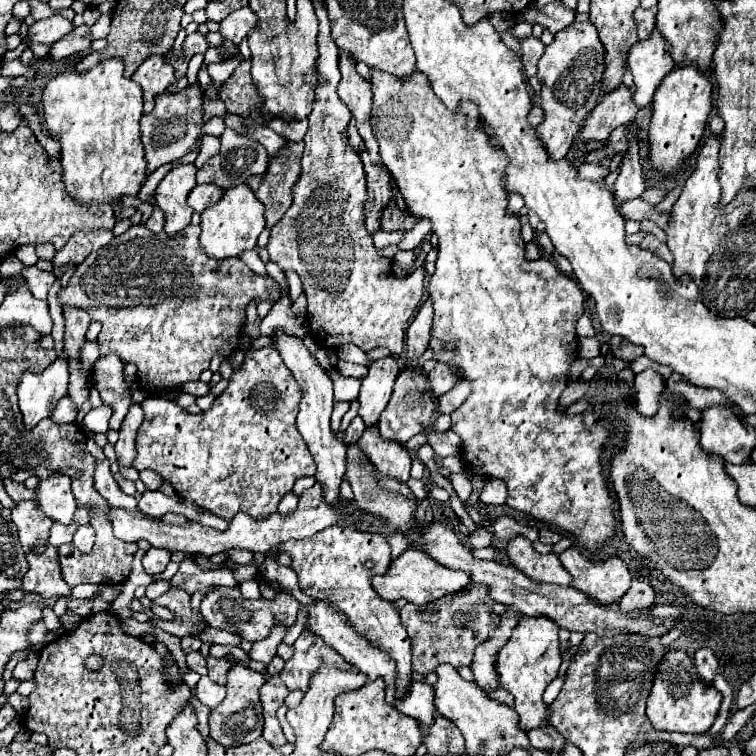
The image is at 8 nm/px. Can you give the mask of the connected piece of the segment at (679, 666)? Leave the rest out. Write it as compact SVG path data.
M670 648L656 672L656 680L646 702L646 716L650 718L652 726L666 732L704 734L714 724L720 704L722 694L714 686L700 682L700 674L696 672L692 658L684 650Z

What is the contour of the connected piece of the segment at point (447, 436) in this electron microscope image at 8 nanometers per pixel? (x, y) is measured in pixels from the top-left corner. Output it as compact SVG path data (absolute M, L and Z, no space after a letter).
M454 430L430 432L430 446L436 456L458 456L460 454L460 436Z

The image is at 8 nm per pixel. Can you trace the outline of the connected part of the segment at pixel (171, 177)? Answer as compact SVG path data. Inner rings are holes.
M178 164L162 178L162 182L156 188L156 204L166 214L164 232L168 236L176 236L190 224L194 210L186 204L186 196L196 186L194 176L194 164Z

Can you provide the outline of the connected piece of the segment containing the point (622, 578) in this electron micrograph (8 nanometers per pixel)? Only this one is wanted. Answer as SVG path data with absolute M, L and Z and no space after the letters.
M568 548L560 554L562 566L572 576L572 586L600 604L620 600L630 588L630 572L618 556L606 560L588 560L580 550Z

